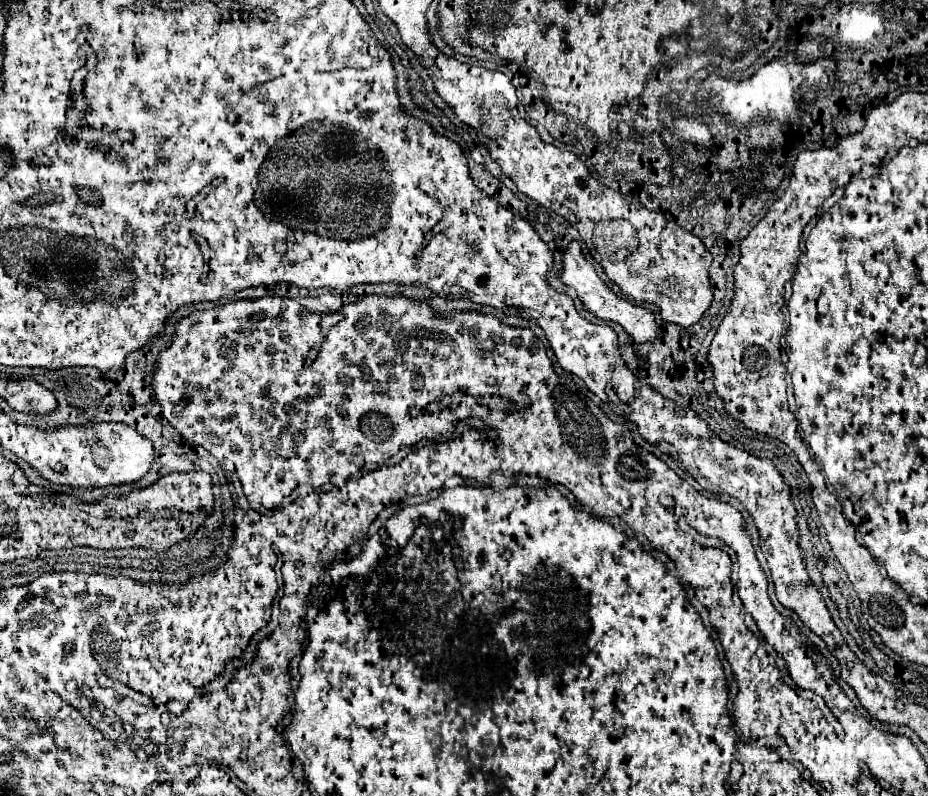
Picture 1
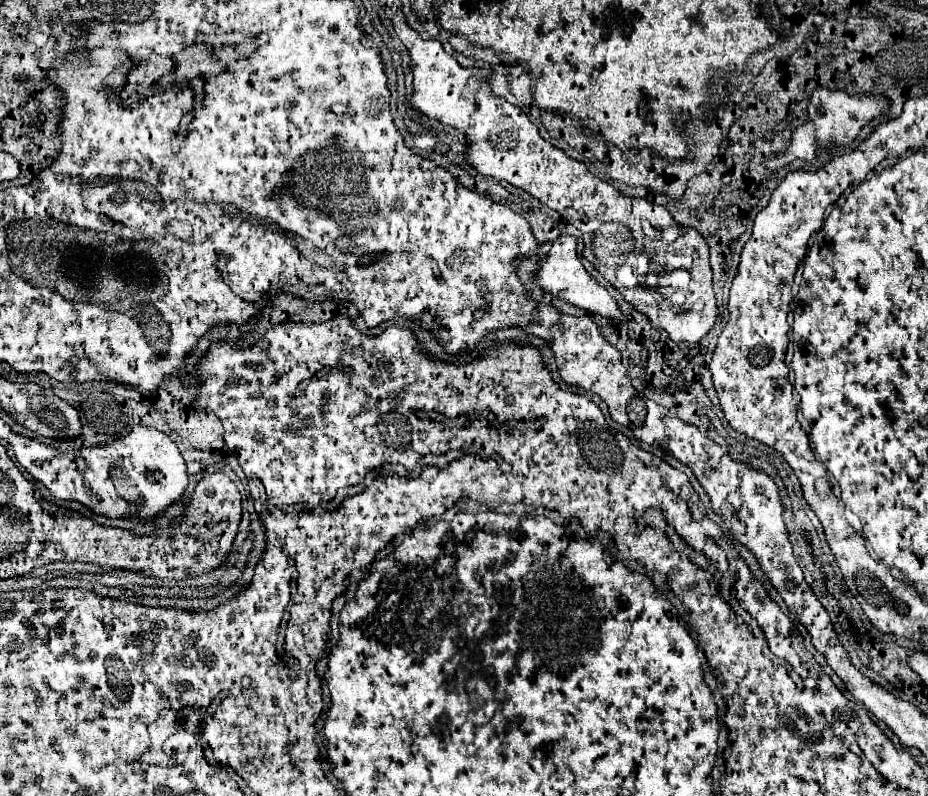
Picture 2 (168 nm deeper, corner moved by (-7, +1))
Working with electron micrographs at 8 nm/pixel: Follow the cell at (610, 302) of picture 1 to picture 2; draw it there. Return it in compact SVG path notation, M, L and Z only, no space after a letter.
M561 235L555 243L553 243L553 249L549 251L547 259L539 263L539 271L537 271L537 283L551 291L555 297L563 299L563 301L569 301L573 303L575 307L581 307L581 309L587 309L591 313L597 313L601 317L607 317L607 319L613 319L613 321L621 321L621 323L627 323L629 321L629 315L625 315L621 311L621 307L617 305L617 301L609 295L609 291L599 285L599 281L595 277L591 277L579 255L577 255L577 239L571 237L571 235Z

